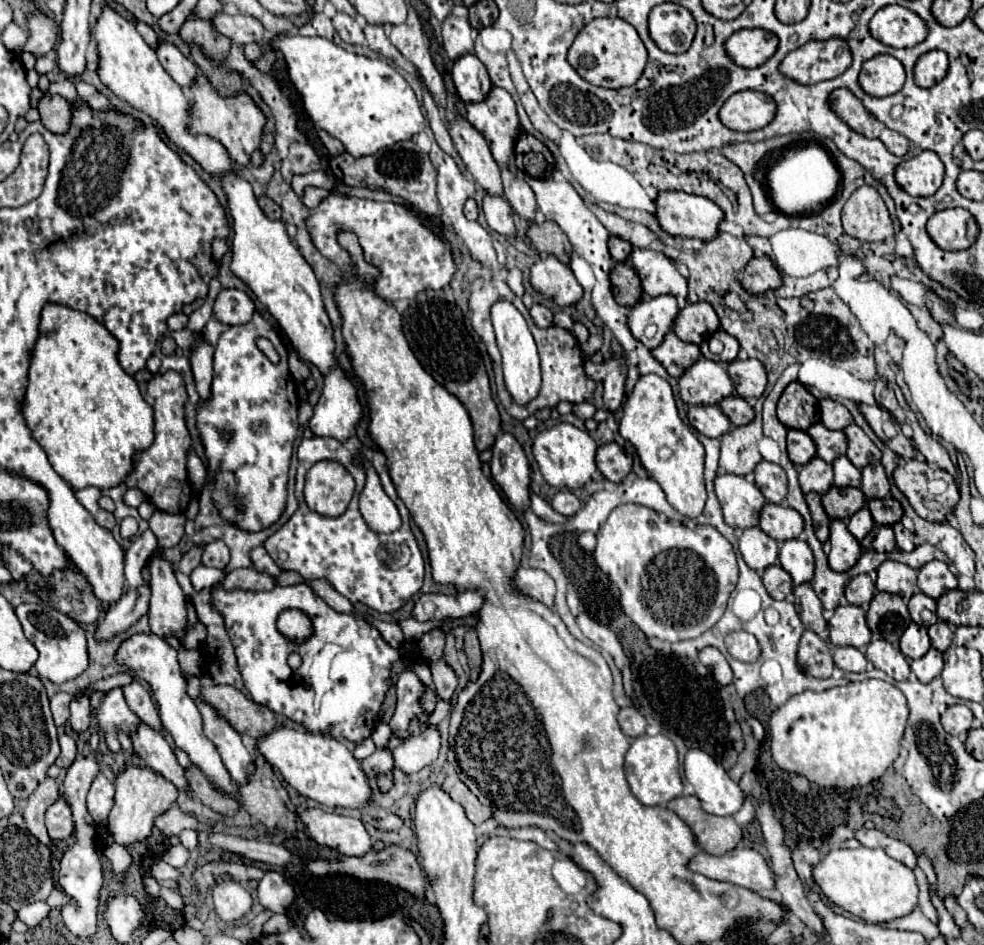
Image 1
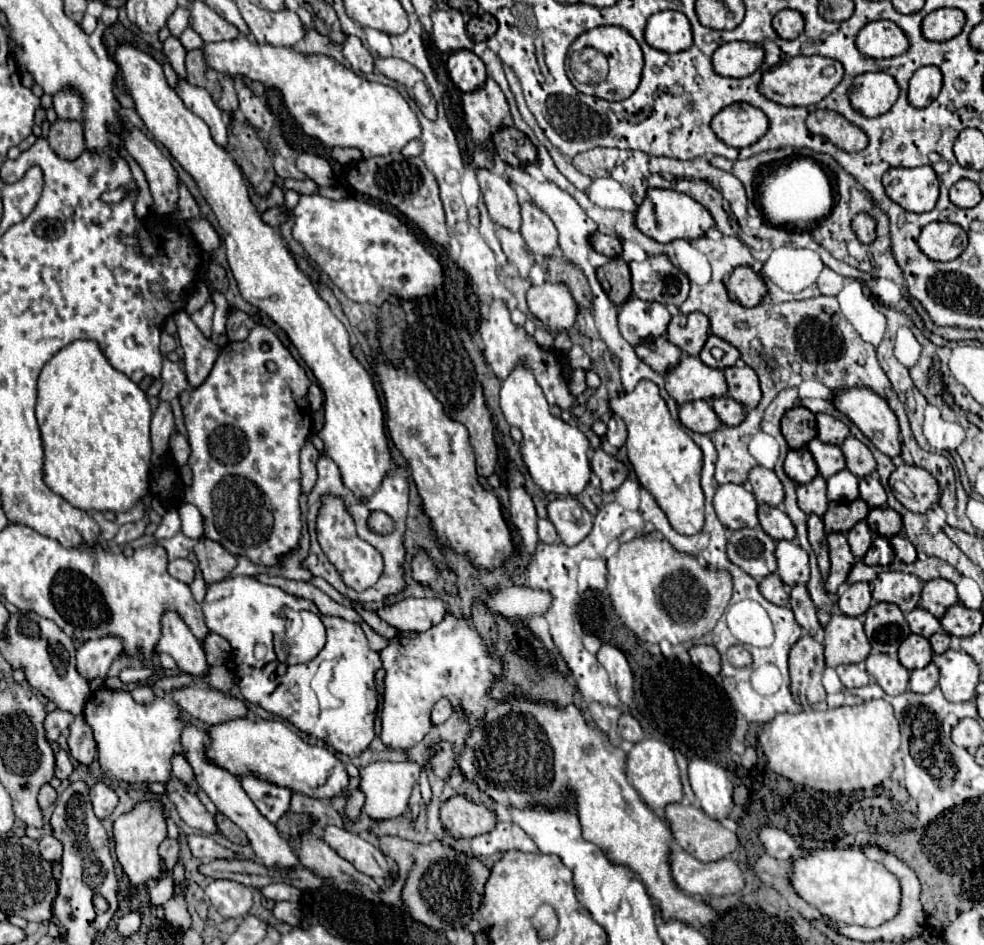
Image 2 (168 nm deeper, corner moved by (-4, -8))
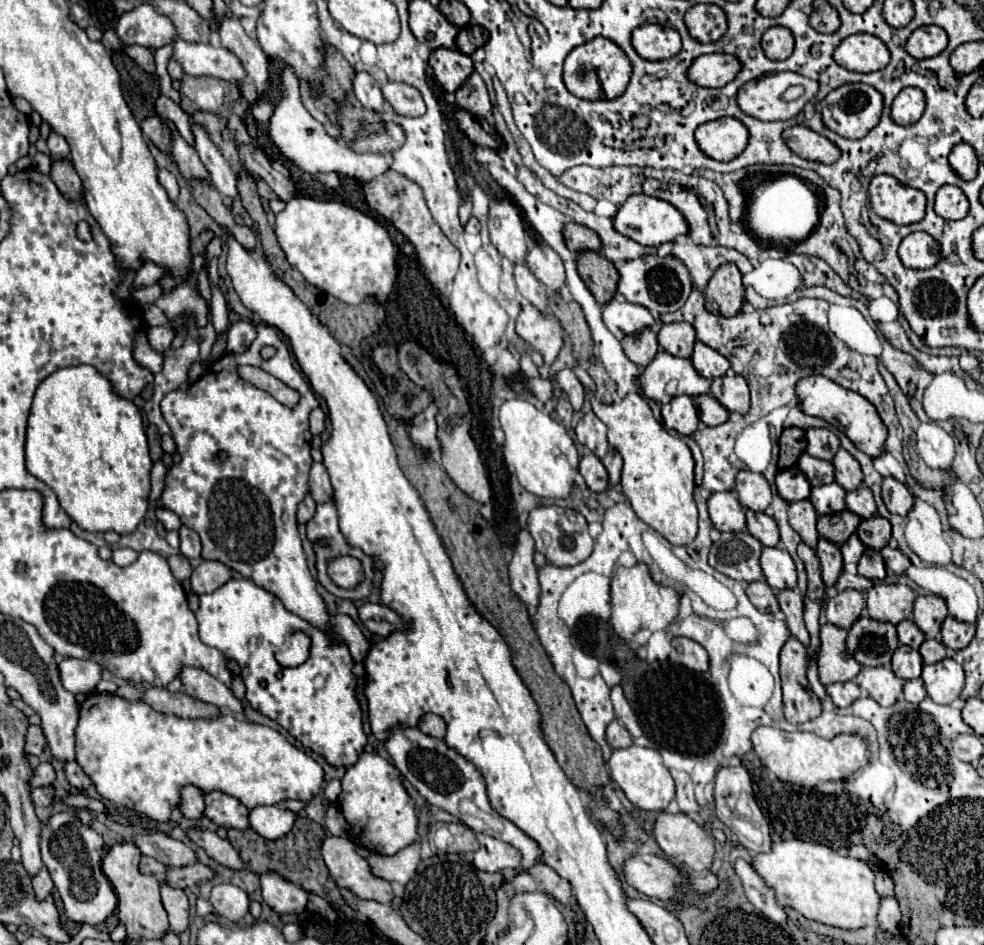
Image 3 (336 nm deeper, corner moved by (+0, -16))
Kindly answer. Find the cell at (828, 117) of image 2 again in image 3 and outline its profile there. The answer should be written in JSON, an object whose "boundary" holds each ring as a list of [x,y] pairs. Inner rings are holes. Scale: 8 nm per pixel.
{"boundary":[[[805,124],[787,128],[787,132],[783,132],[783,140],[787,142],[787,146],[795,154],[799,154],[799,156],[803,156],[807,160],[833,164],[835,160],[841,158],[841,150],[837,148],[837,144],[833,144],[825,136],[813,132]]]}

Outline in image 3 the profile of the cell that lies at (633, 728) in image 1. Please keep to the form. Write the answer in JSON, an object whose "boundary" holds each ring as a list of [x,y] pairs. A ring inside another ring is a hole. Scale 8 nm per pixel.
{"boundary":[[[613,720],[613,722],[607,726],[607,742],[609,742],[609,746],[611,746],[613,750],[633,746],[631,734],[629,734],[627,728],[623,728],[623,724],[619,724],[617,720]]]}

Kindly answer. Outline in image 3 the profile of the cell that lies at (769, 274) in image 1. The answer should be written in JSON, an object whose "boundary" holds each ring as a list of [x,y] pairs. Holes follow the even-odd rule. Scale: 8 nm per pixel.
{"boundary":[[[723,264],[707,284],[707,308],[719,310],[721,316],[737,316],[745,304],[745,286],[735,264]]]}

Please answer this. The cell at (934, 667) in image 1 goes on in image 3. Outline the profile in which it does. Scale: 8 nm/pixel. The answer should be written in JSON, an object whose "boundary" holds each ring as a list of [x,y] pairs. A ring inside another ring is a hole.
{"boundary":[[[921,678],[907,680],[903,688],[905,688],[905,700],[911,704],[919,704],[927,696],[927,690],[925,690],[925,684]]]}

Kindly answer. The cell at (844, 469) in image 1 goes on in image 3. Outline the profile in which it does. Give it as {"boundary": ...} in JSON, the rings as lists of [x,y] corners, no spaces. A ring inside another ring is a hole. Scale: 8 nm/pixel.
{"boundary":[[[837,482],[817,486],[811,490],[809,500],[813,502],[817,514],[831,514],[831,512],[841,512],[845,510],[845,488],[839,486]]]}

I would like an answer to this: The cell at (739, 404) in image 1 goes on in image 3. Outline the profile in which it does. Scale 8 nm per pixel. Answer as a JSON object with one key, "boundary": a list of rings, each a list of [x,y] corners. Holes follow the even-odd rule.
{"boundary":[[[703,394],[695,398],[697,410],[699,410],[699,420],[705,426],[719,426],[729,420],[729,410],[723,408],[711,394]]]}

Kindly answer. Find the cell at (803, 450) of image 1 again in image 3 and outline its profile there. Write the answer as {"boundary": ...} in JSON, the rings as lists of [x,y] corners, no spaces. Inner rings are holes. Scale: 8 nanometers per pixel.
{"boundary":[[[793,468],[779,470],[777,480],[775,480],[775,486],[777,486],[779,496],[783,500],[787,500],[787,502],[805,500],[805,498],[809,498],[809,492],[811,492],[811,484],[803,476],[803,472],[793,470]]]}

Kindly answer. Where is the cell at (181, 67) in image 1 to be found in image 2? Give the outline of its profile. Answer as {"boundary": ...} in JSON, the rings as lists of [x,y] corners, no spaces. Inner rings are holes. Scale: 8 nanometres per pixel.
{"boundary":[[[181,80],[175,92],[183,100],[183,104],[211,128],[211,136],[213,136],[215,144],[225,148],[227,146],[227,126],[223,122],[223,116],[221,116],[217,104],[211,100],[207,90],[195,88],[187,80]]]}

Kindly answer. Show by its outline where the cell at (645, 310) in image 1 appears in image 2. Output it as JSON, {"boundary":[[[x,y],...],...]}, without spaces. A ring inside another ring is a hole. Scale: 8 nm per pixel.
{"boundary":[[[631,296],[625,304],[617,308],[617,322],[621,336],[637,346],[645,338],[657,338],[665,334],[671,314],[665,304],[651,304],[647,300],[639,300]]]}

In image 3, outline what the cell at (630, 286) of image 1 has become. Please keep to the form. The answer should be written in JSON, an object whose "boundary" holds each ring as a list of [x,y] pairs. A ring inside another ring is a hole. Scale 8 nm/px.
{"boundary":[[[581,252],[579,274],[601,306],[613,300],[619,284],[619,272],[613,266],[613,262],[609,262],[605,256],[597,252]]]}

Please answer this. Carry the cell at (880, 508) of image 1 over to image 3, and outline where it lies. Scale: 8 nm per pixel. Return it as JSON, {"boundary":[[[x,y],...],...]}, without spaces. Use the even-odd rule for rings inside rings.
{"boundary":[[[881,516],[861,520],[861,524],[857,528],[857,536],[861,538],[861,542],[867,548],[881,550],[883,546],[887,546],[887,542],[891,538],[891,524],[889,524],[889,520],[881,518]]]}

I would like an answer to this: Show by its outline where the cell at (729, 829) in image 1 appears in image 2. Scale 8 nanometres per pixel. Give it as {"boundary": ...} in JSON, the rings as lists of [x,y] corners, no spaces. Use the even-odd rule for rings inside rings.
{"boundary":[[[669,804],[665,808],[665,820],[669,822],[671,826],[671,832],[673,832],[673,838],[675,842],[685,850],[689,852],[691,856],[695,856],[697,860],[701,862],[715,862],[715,860],[721,860],[725,856],[729,856],[735,846],[739,844],[737,842],[737,836],[723,828],[723,824],[719,820],[711,820],[701,808],[697,806],[685,806],[685,804]]]}

